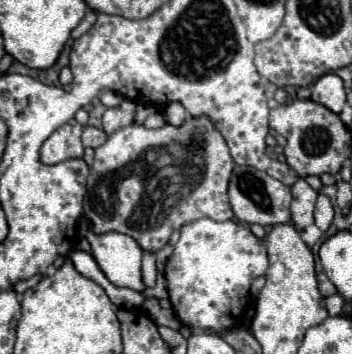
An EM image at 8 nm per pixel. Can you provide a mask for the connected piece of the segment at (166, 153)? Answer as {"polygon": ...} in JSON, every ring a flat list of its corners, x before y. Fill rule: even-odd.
{"polygon":[[204,115,188,117,180,127,170,123,158,129,128,125,108,135,108,141,96,149,94,165,88,175,84,213,94,223,96,233,126,233,134,237,144,251,158,251,168,243,172,231,186,223,202,217,214,221,234,219,228,203,228,179,232,169,234,161,226,141],[140,169,146,171,148,179,134,175,120,179,116,175,116,171]]}

